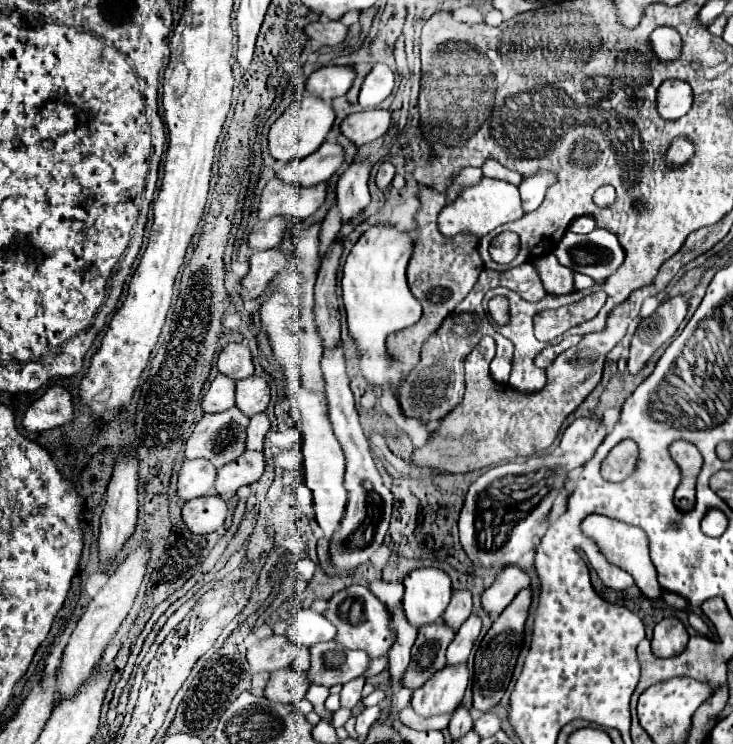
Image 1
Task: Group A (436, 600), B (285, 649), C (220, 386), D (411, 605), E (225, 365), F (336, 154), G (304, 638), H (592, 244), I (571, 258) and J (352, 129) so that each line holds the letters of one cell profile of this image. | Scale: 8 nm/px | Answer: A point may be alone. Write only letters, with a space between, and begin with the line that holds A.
A D
B
C
E
F
G
H I
J

